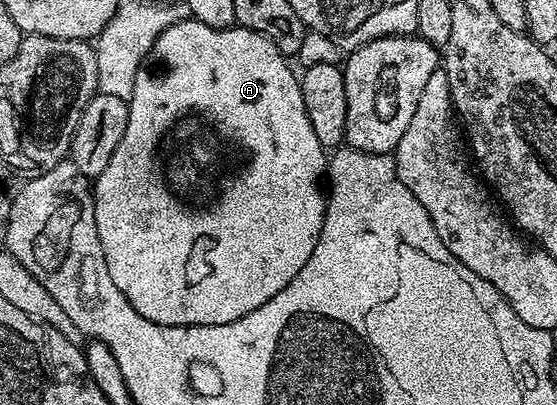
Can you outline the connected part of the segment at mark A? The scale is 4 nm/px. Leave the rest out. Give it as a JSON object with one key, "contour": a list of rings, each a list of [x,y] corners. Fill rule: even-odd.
{"contour":[[[194,18],[169,26],[169,30],[153,42],[151,55],[137,74],[137,82],[127,105],[129,122],[125,134],[109,166],[93,184],[97,238],[101,238],[101,250],[105,250],[105,266],[109,266],[109,275],[117,290],[129,298],[129,306],[133,306],[141,318],[174,328],[237,322],[262,304],[268,304],[277,293],[293,283],[299,271],[307,268],[323,229],[325,169],[329,160],[321,142],[317,142],[317,134],[313,134],[313,126],[305,110],[305,98],[301,98],[296,69],[291,69],[287,64],[290,64],[288,57],[281,55],[269,38],[253,30],[238,26],[214,28]]]}

